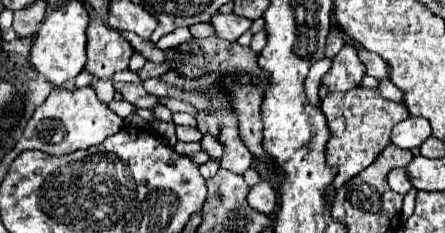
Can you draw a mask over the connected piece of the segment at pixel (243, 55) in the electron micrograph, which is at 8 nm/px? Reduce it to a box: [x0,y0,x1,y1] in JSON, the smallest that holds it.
[123,34,267,162]

